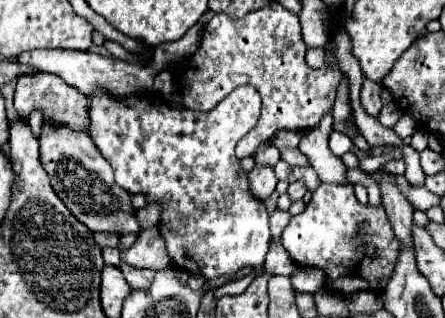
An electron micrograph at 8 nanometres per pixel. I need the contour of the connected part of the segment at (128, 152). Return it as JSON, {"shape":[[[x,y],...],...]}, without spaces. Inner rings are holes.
{"shape":[[[250,85],[234,89],[212,111],[200,113],[190,109],[168,107],[162,97],[140,97],[140,101],[112,101],[112,97],[90,97],[92,141],[100,153],[110,161],[116,173],[116,183],[130,193],[146,193],[148,201],[164,201],[164,211],[158,229],[168,245],[174,265],[206,279],[238,277],[242,273],[260,273],[270,247],[268,211],[264,203],[256,201],[248,191],[246,175],[242,175],[240,161],[234,155],[236,143],[256,125],[260,115],[260,95]]]}

